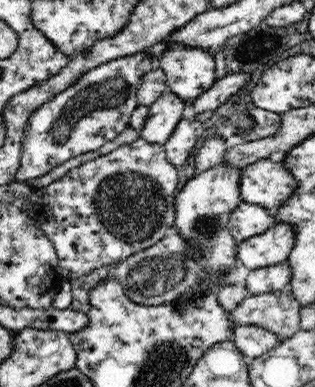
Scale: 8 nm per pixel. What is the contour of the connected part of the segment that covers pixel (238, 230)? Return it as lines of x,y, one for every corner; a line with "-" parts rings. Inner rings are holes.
244,201
238,204
238,207
230,214
228,231
233,235
235,241
241,242
255,235
260,235
274,224
275,217
273,217
273,210
269,211
262,207
261,204
246,203

